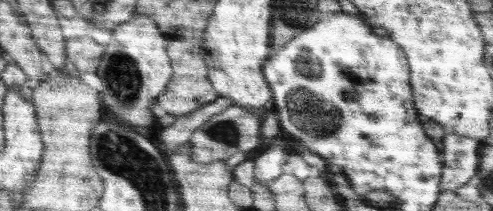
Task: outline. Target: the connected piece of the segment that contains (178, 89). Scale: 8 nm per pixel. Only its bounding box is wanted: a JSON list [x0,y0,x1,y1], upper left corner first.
[155,38,219,117]

